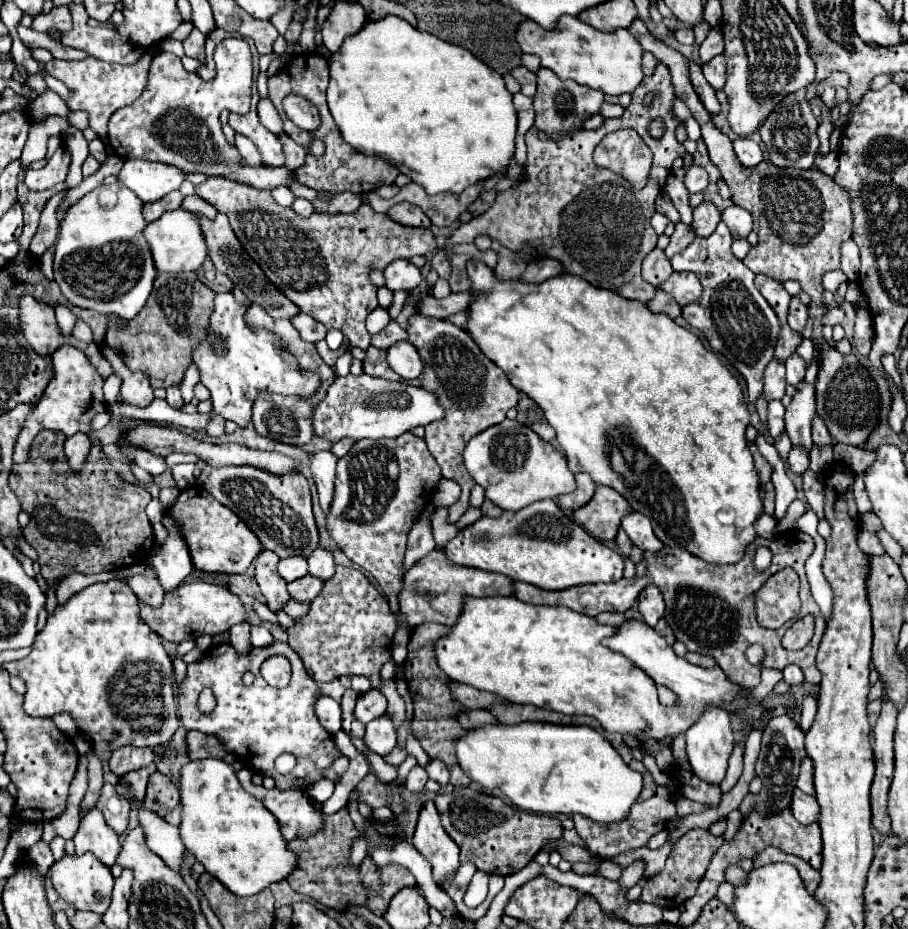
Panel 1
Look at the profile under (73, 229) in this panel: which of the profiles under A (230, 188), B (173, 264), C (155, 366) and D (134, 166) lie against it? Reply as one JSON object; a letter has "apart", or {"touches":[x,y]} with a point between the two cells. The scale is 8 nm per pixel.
{"A":"apart","B":{"touches":[149,248]},"C":{"touches":[147,299]},"D":{"touches":[132,191]}}

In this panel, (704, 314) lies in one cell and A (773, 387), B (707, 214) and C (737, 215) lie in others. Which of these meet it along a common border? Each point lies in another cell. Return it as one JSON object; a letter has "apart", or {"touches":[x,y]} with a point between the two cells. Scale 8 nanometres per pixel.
{"A":{"touches":[763,375]},"B":{"touches":[711,233]},"C":{"touches":[728,228]}}

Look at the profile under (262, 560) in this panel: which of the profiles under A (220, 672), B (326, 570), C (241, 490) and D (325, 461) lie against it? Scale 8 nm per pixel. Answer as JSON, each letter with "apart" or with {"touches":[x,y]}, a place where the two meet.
{"A":"apart","B":"apart","C":{"touches":[273,551]},"D":"apart"}

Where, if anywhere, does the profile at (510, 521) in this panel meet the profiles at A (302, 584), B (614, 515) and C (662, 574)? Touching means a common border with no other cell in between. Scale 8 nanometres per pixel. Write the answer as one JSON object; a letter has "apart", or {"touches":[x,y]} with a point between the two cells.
{"A":"apart","B":{"touches":[587,531]},"C":{"touches":[567,588]}}

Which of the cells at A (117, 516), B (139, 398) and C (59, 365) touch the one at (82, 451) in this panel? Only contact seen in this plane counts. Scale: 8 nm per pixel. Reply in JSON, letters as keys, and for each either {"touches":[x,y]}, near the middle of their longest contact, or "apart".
{"A":{"touches":[67,461]},"B":"apart","C":{"touches":[77,432]}}

